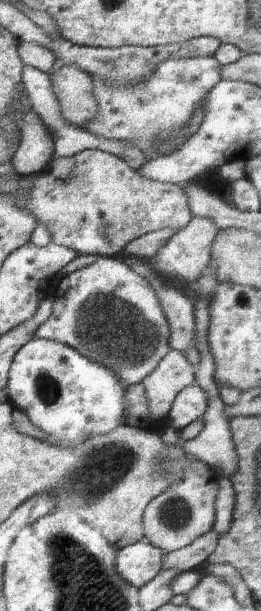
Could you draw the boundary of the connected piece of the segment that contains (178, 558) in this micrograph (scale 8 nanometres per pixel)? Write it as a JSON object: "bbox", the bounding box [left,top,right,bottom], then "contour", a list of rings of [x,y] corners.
{"bbox":[163,529,218,572],"contour":[[[210,529],[203,536],[177,552],[166,552],[163,570],[177,568],[181,572],[202,569],[207,563],[207,558],[215,551],[218,535],[215,530]]]}

